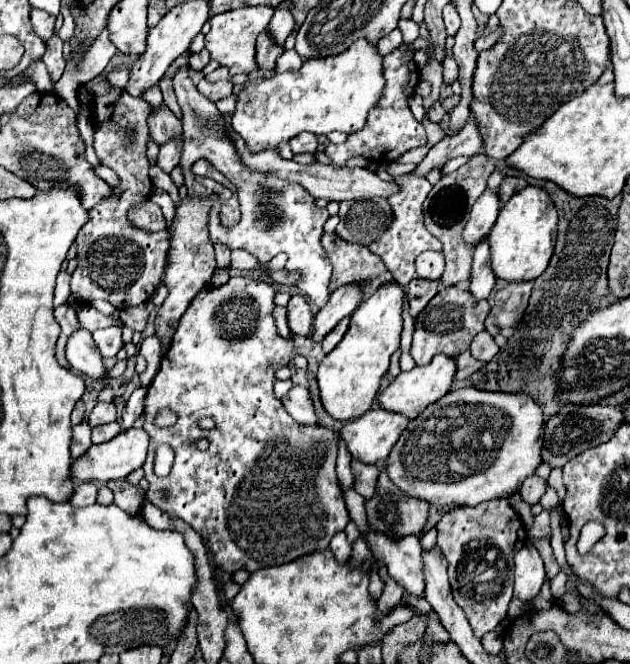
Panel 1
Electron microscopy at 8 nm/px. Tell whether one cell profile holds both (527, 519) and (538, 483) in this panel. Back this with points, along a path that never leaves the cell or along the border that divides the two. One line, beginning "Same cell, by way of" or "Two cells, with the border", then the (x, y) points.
Two cells, with the border (518, 493), (520, 494), (520, 498), (522, 498), (522, 500), (524, 500), (526, 504), (530, 504), (530, 506), (532, 506)

